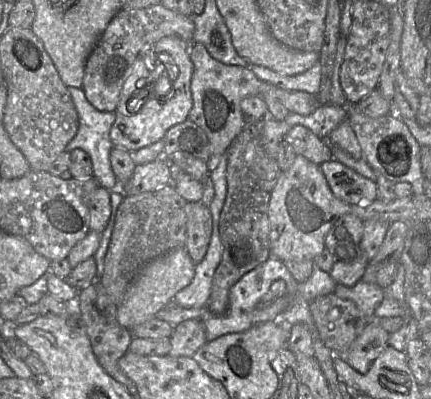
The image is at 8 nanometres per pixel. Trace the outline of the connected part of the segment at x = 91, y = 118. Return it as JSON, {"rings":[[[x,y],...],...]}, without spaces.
{"rings":[[[68,87],[69,93],[75,105],[79,127],[75,137],[66,146],[66,151],[71,153],[75,149],[82,149],[87,152],[92,161],[93,178],[95,178],[101,187],[111,190],[120,189],[118,179],[112,170],[110,163],[110,152],[113,144],[110,140],[110,129],[112,128],[116,113],[102,112],[97,110],[86,98],[84,91],[81,88]]]}

